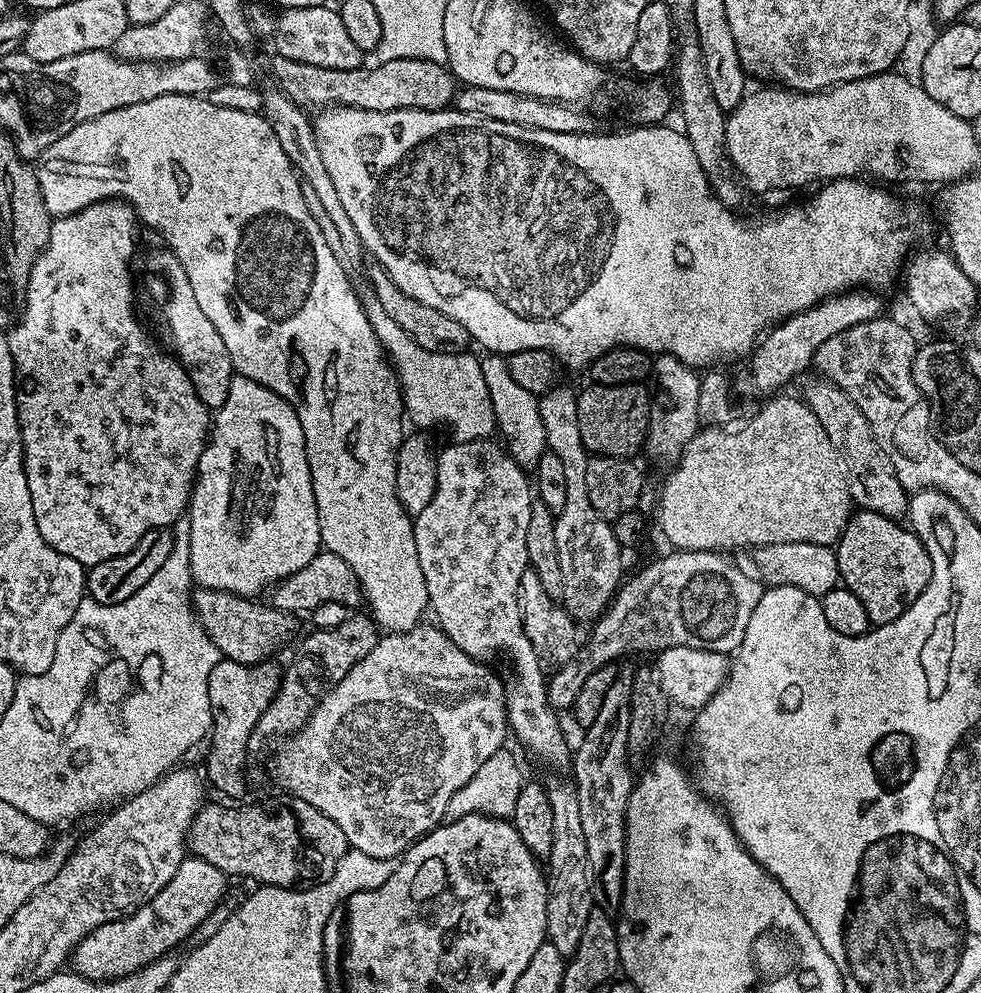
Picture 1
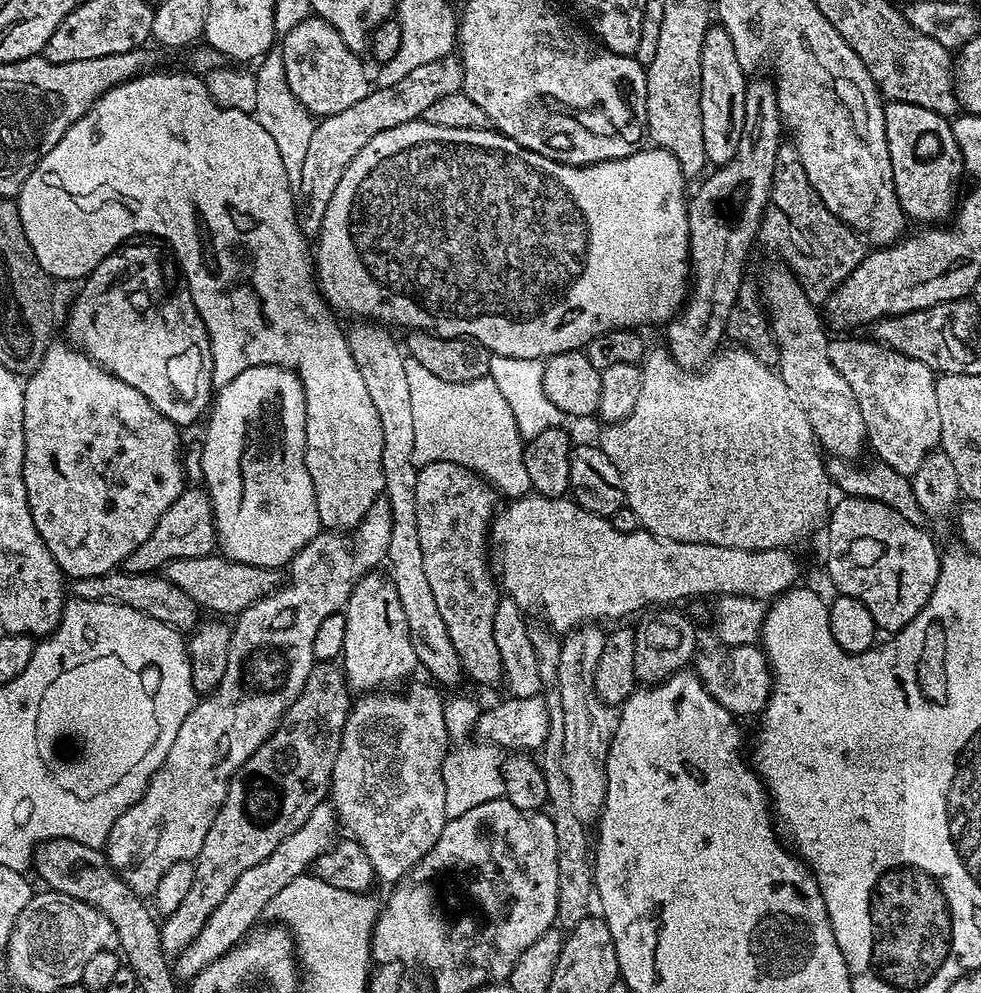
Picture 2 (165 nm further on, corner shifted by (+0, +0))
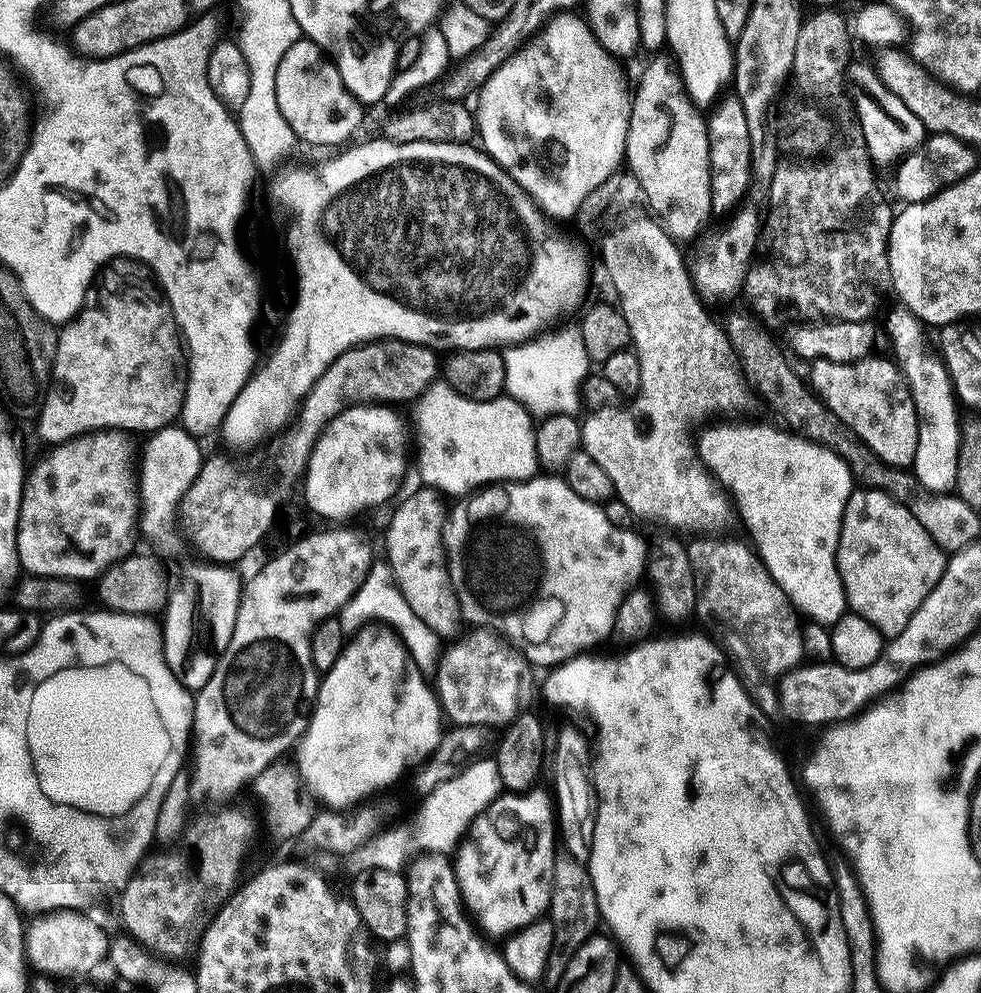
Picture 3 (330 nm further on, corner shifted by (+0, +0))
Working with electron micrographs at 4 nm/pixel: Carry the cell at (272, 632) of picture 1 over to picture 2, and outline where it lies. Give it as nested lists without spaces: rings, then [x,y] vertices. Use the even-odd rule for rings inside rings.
[[[113,570],[106,574],[98,574],[94,578],[73,579],[70,584],[70,592],[77,600],[130,606],[150,618],[158,618],[158,622],[168,624],[177,630],[195,629],[202,616],[201,609],[194,602],[194,598],[190,598],[190,594],[186,594],[186,590],[178,590],[178,586],[174,586],[174,582],[170,582],[162,574]]]

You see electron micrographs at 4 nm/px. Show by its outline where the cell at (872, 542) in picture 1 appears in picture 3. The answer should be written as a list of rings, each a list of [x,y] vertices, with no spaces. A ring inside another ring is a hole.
[[[860,486],[852,491],[842,514],[836,565],[846,590],[849,609],[855,615],[866,618],[866,622],[870,622],[870,626],[874,626],[881,636],[891,638],[906,630],[906,622],[914,618],[914,610],[918,610],[918,606],[926,602],[926,594],[938,586],[938,578],[942,578],[945,563],[944,549],[936,545],[930,534],[926,534],[922,522],[918,522],[918,518],[914,518],[906,506],[877,488]]]

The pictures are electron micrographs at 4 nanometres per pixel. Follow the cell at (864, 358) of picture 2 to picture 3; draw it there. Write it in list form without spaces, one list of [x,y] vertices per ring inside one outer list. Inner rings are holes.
[[[879,354],[867,356],[865,360],[855,360],[849,364],[817,360],[811,365],[810,387],[827,408],[835,414],[855,436],[866,445],[882,462],[895,468],[911,469],[914,454],[918,450],[918,426],[920,419],[916,413],[916,403],[908,389],[900,367],[891,359],[883,360]]]

